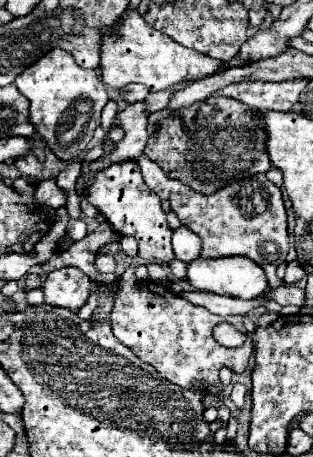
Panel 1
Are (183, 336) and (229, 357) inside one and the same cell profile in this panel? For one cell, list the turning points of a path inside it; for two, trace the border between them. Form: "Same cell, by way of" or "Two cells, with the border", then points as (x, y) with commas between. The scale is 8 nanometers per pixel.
Same cell, by way of (208, 361)

